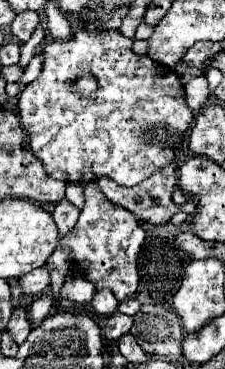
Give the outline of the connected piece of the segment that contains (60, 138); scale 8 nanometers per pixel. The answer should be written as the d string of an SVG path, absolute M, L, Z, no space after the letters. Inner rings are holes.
M77 30L71 40L53 40L43 48L43 72L37 80L27 84L27 88L19 96L17 106L21 124L29 132L31 152L41 160L49 176L63 182L81 184L93 182L101 176L109 176L121 186L135 186L173 160L175 148L167 148L165 144L157 142L147 144L141 136L155 124L165 124L169 136L173 136L175 132L185 132L191 126L193 114L185 106L185 88L173 68L163 68L149 56L135 54L131 46L133 42L119 32L93 34L93 30ZM85 70L93 72L99 80L99 92L89 98L81 98L71 90L73 78L77 78Z

